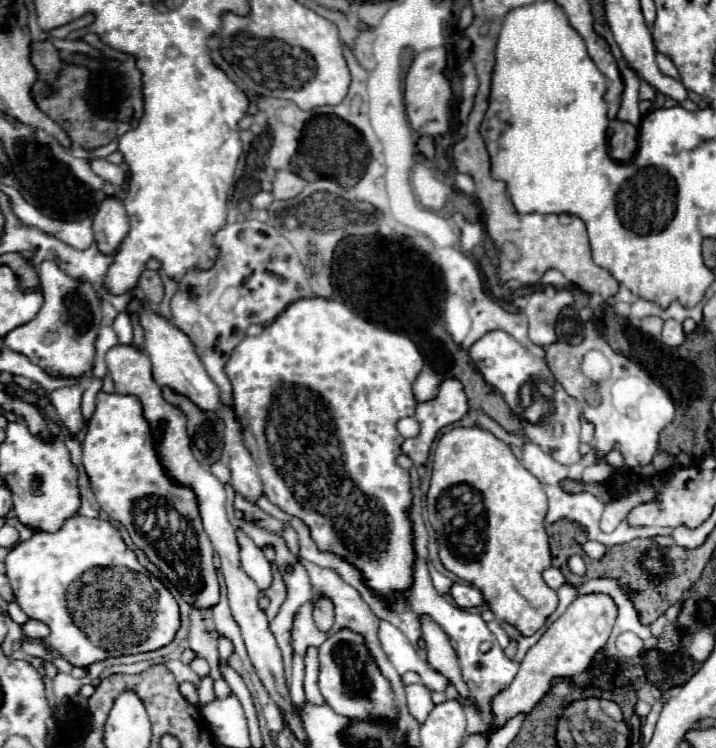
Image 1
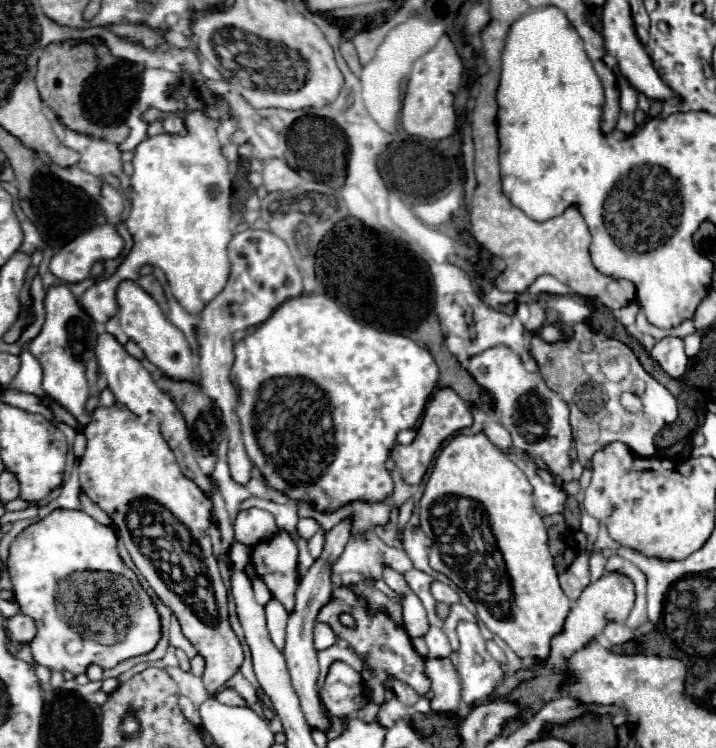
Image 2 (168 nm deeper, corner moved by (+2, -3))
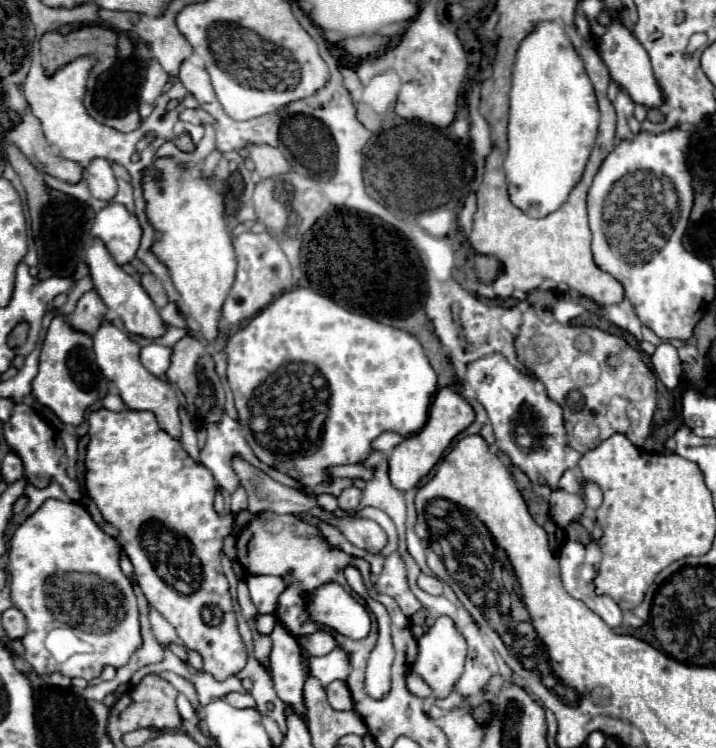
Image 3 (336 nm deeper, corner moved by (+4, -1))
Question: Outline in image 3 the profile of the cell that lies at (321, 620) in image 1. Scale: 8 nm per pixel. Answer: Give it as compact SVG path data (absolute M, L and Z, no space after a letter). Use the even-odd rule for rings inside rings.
M314 632L310 636L300 636L298 646L310 658L314 658L314 656L326 656L328 652L332 652L336 648L336 640L328 632Z

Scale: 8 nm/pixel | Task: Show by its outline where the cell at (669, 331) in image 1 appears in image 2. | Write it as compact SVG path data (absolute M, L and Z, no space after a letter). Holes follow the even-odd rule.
M666 336L652 348L652 358L672 376L680 378L686 370L688 356L684 352L684 340L678 336Z

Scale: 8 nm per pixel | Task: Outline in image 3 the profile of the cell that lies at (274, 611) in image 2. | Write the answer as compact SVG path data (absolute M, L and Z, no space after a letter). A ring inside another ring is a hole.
M284 626L274 628L270 634L274 648L270 654L270 676L274 680L274 688L278 698L288 704L288 708L306 718L304 704L304 680L306 674L302 670L302 656L296 644L296 638L284 630Z

